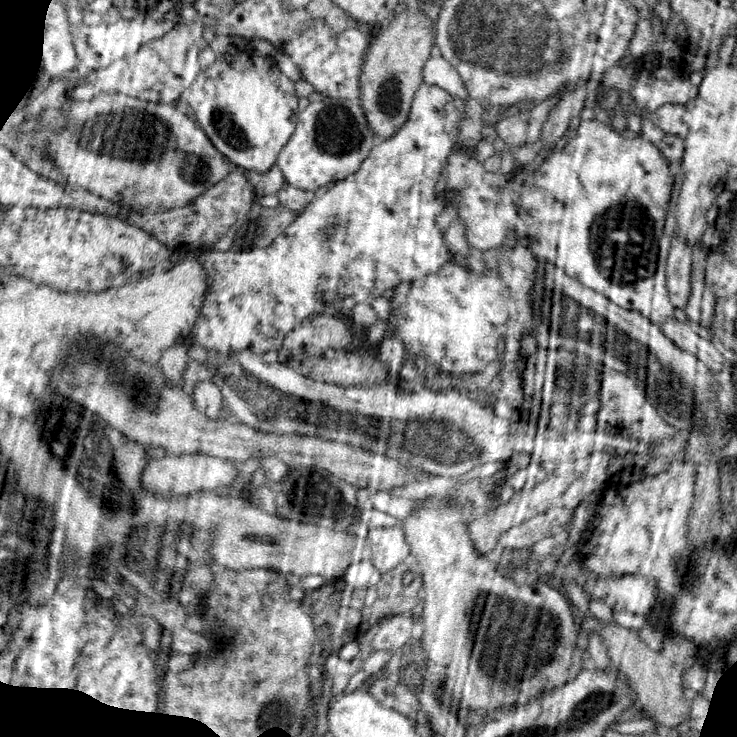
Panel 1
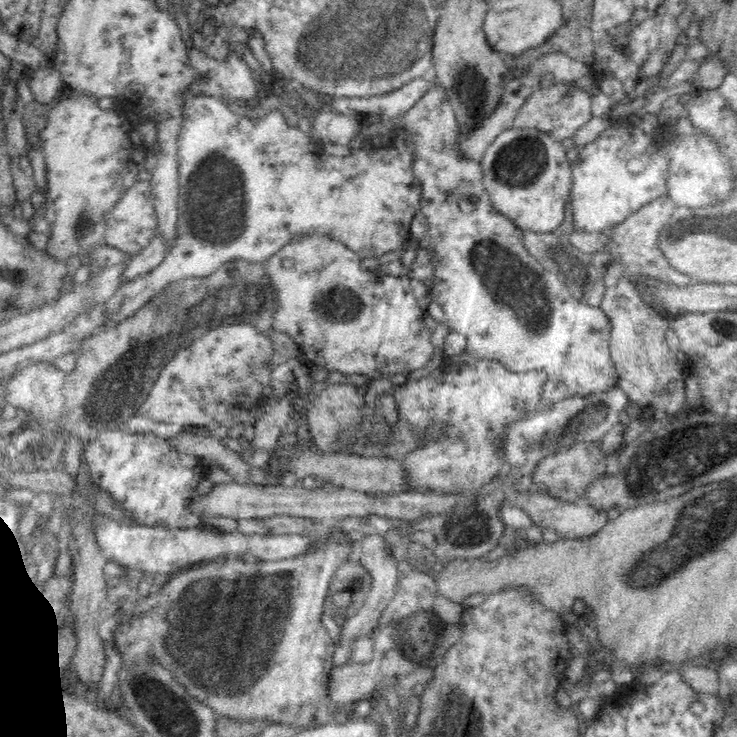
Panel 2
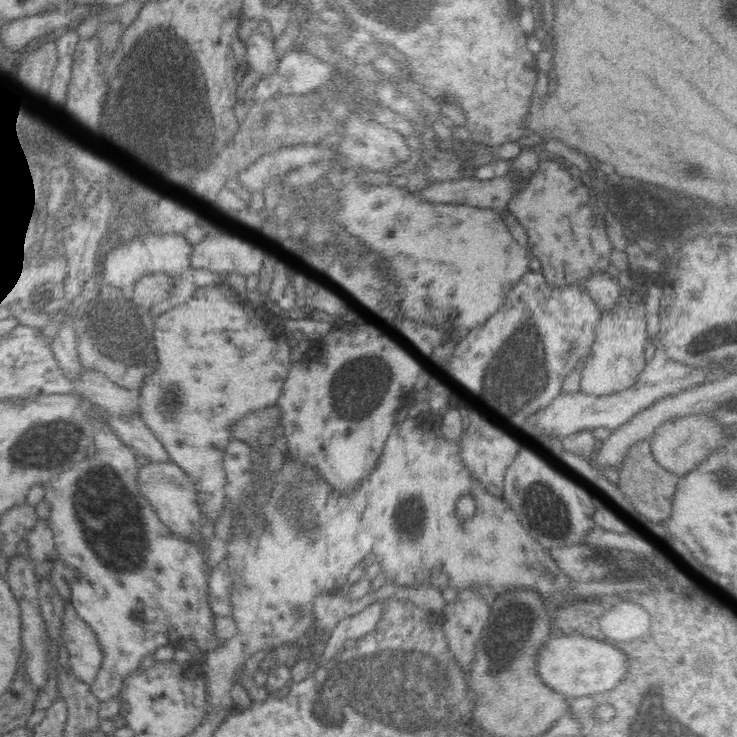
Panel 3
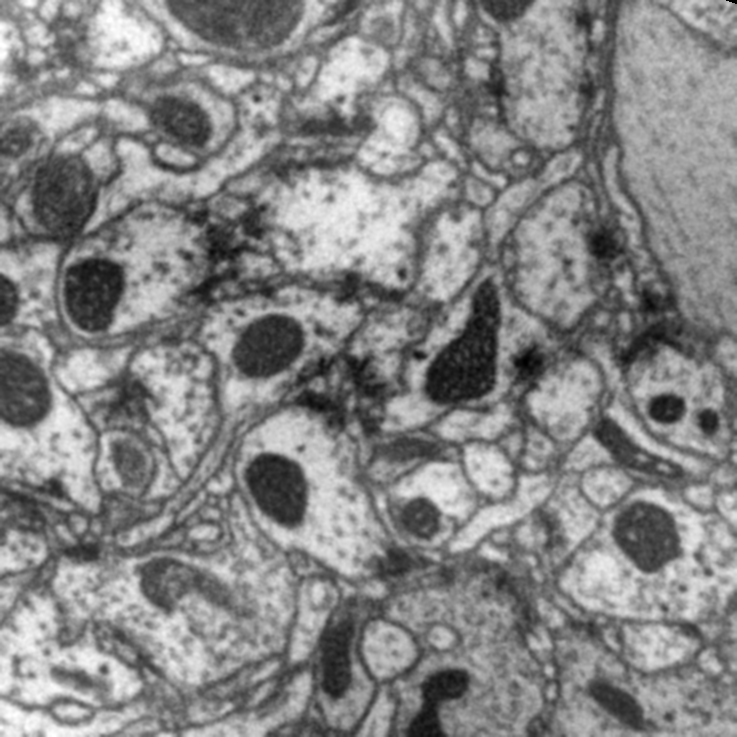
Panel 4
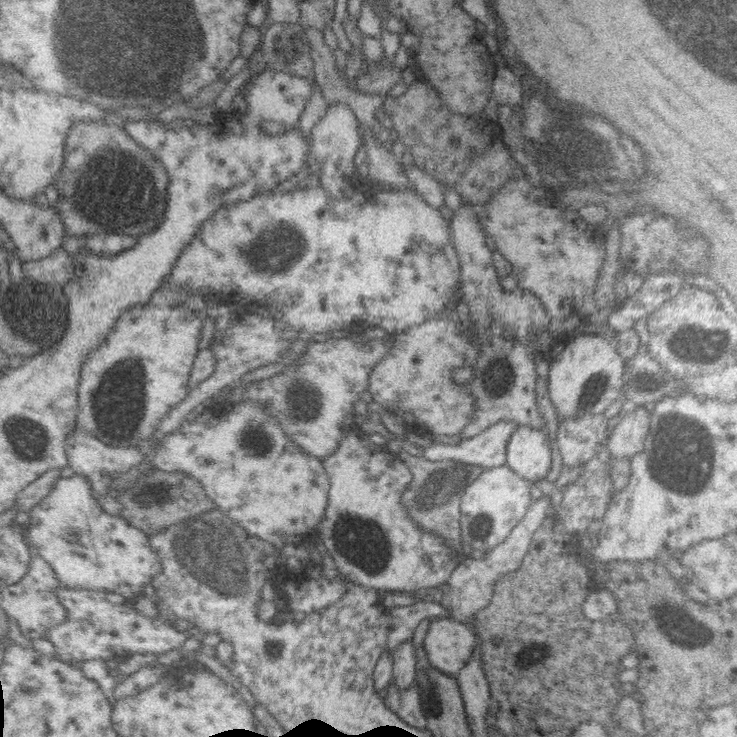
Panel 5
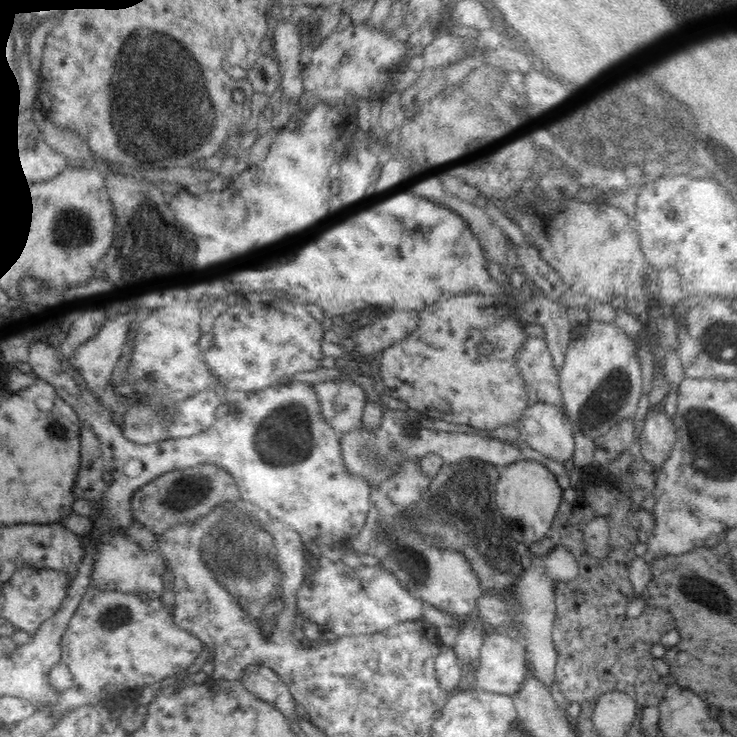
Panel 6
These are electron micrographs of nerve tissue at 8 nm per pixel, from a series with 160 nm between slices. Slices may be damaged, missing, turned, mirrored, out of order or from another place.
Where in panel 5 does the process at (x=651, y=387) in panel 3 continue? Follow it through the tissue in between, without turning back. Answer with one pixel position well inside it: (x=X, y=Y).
(x=488, y=449)

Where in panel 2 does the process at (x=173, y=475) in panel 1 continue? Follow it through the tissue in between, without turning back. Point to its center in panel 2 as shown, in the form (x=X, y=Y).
(x=579, y=520)

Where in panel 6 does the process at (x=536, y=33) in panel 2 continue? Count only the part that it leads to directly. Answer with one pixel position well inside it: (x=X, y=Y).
(x=502, y=669)

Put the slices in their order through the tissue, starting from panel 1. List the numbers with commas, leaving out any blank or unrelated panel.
1, 2, 3, 4, 5, 6

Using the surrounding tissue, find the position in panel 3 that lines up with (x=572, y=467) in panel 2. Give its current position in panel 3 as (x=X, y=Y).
(x=556, y=214)

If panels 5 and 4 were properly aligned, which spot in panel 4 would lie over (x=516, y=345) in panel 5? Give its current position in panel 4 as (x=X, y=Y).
(x=494, y=348)

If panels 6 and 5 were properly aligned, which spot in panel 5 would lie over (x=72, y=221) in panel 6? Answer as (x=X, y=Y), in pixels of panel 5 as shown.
(x=27, y=143)

